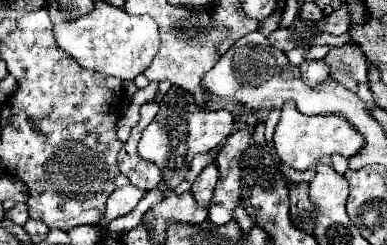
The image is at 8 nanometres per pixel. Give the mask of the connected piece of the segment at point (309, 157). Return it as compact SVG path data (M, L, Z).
M285 102L283 110L281 110L281 120L275 128L275 138L273 140L275 140L275 150L281 158L281 162L299 170L299 172L303 172L311 164L319 162L321 156L341 154L341 156L351 158L363 146L361 134L355 130L353 124L349 124L347 118L341 118L339 114L305 116L293 106L293 102Z

